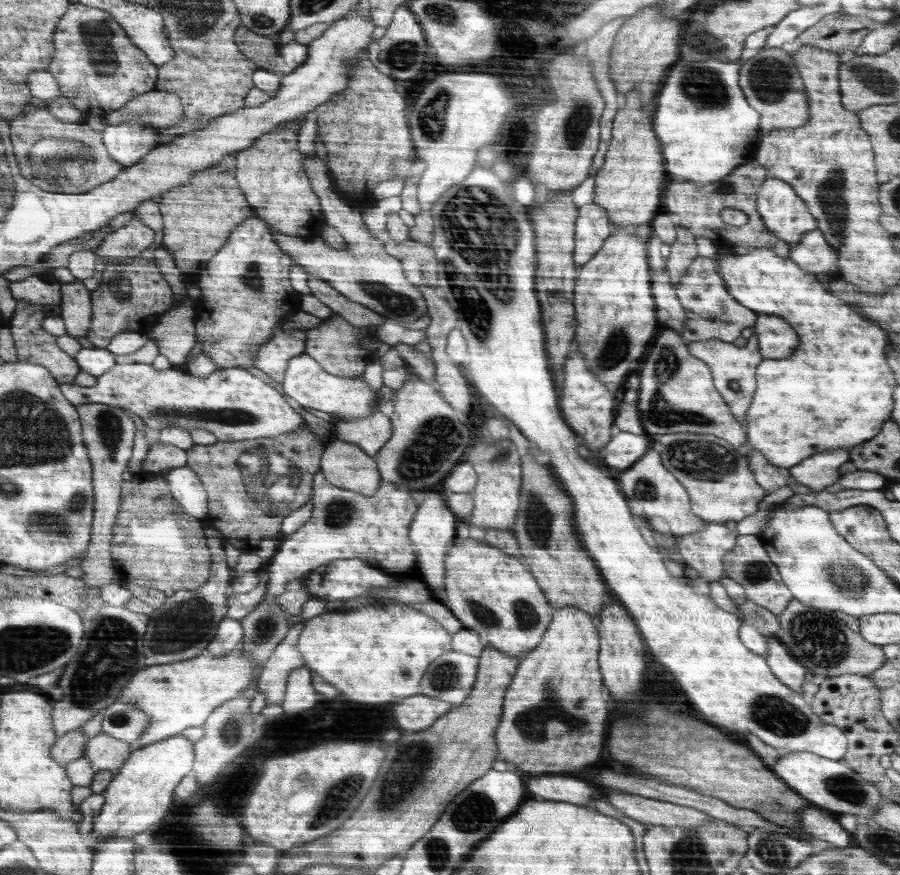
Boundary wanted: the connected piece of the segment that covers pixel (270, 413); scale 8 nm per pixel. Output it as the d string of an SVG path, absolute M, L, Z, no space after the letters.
M115 364L106 373L100 375L94 386L80 386L79 384L60 384L61 392L65 398L74 406L90 403L106 404L116 410L134 414L143 420L147 429L158 432L160 429L178 425L185 429L194 430L202 428L216 436L218 441L238 442L262 436L271 438L279 434L286 434L297 430L304 421L302 414L298 414L280 392L263 380L253 376L250 372L240 368L218 370L208 377L196 377L187 371L180 371L175 366L170 369L158 371L150 364Z

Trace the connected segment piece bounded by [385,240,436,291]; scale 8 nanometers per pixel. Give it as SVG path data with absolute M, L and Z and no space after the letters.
M408 240L400 244L385 245L387 253L396 257L404 265L405 275L409 281L421 291L421 285L436 282L436 258L434 250L426 244Z

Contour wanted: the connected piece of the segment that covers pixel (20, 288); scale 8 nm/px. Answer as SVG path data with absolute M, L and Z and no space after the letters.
M31 275L24 280L10 283L10 290L16 302L25 304L59 304L61 283L53 277Z

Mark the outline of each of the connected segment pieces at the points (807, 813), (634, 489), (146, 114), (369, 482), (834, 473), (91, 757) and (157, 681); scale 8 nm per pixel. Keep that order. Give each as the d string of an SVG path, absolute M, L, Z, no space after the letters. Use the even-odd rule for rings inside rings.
M808 807L800 812L800 822L797 826L804 829L808 835L813 835L815 839L826 841L831 847L848 847L851 841L850 833L836 820L839 815L828 809Z
M656 450L645 452L630 469L624 470L622 476L618 476L618 480L626 496L640 500L644 516L664 518L670 526L670 532L678 538L705 529L708 522L703 521L692 512L691 502L688 500L689 496L686 494L684 486L662 466L660 454Z
M154 88L135 96L118 110L106 113L108 125L124 121L152 123L157 128L168 128L178 124L184 117L184 109L177 94Z
M338 438L326 446L321 472L330 484L364 496L374 495L382 483L377 461L357 444Z
M825 450L809 456L789 469L789 474L800 484L819 493L840 479L839 468L849 461L847 450Z
M106 733L98 734L90 739L86 750L86 758L91 762L95 772L116 772L132 753L129 743Z
M235 648L226 656L216 658L207 650L202 651L194 658L160 665L146 667L133 676L123 686L119 692L118 699L122 699L139 709L142 709L151 720L151 724L146 727L146 730L140 736L140 748L157 743L158 741L169 739L171 736L178 735L181 730L189 726L204 725L208 715L218 708L222 703L241 694L241 692L256 679L255 664L245 656L245 652L239 648Z

